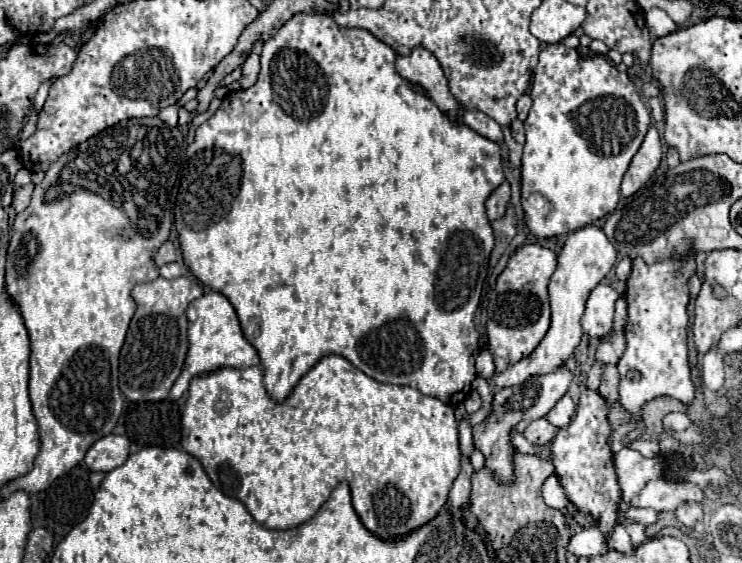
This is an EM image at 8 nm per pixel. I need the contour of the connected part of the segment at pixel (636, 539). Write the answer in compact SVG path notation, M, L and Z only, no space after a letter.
M631 523L631 527L627 527L627 531L629 531L629 535L631 535L633 547L639 547L639 545L643 545L643 543L649 539L649 537L645 537L645 529L639 527L637 523Z

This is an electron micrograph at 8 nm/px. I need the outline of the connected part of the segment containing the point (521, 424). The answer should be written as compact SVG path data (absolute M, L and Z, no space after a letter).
M561 365L553 373L535 375L533 379L525 381L523 385L507 387L507 389L501 389L499 393L495 393L493 413L487 417L487 421L483 425L479 425L479 433L475 433L475 429L473 429L473 443L477 445L477 449L483 451L485 465L495 473L495 477L499 481L513 479L513 465L511 465L511 449L513 447L509 443L509 433L513 429L523 433L527 423L531 423L539 417L545 417L553 409L553 405L567 393L571 381L573 381L573 373L569 371L567 365Z

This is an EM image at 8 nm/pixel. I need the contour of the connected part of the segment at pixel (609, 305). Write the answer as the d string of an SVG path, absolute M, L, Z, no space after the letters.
M599 283L591 291L585 313L581 317L581 327L585 335L597 337L597 339L603 339L605 335L609 335L613 327L613 313L615 313L617 297L619 293L605 283Z

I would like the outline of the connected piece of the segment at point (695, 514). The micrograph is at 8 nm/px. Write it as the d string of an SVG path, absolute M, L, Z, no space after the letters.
M687 503L687 505L679 507L679 509L675 511L675 515L677 515L677 519L679 519L685 527L693 527L695 523L703 521L703 517L705 517L701 505L695 505L695 503Z

